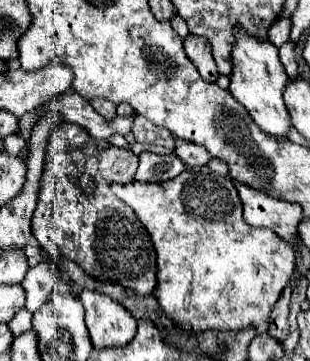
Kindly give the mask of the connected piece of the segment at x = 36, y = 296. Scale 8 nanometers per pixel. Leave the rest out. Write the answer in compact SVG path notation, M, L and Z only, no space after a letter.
M39 261L35 267L27 269L27 275L23 279L23 291L25 291L25 309L37 311L49 297L49 293L55 289L59 277L51 271L47 261Z

